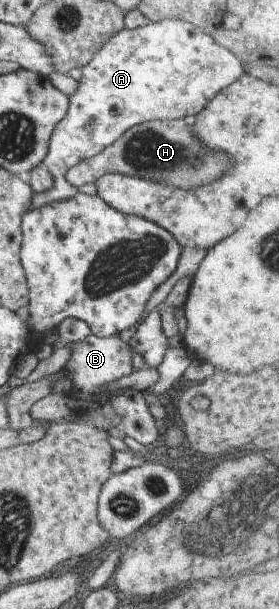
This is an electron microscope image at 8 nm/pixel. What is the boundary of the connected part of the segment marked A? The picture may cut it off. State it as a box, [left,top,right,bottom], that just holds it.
[26,19,242,211]

